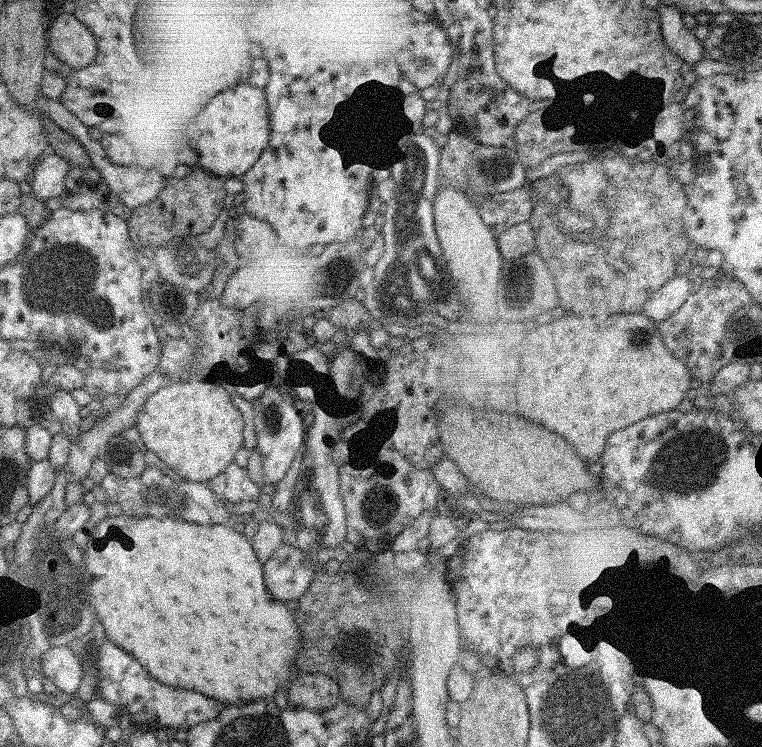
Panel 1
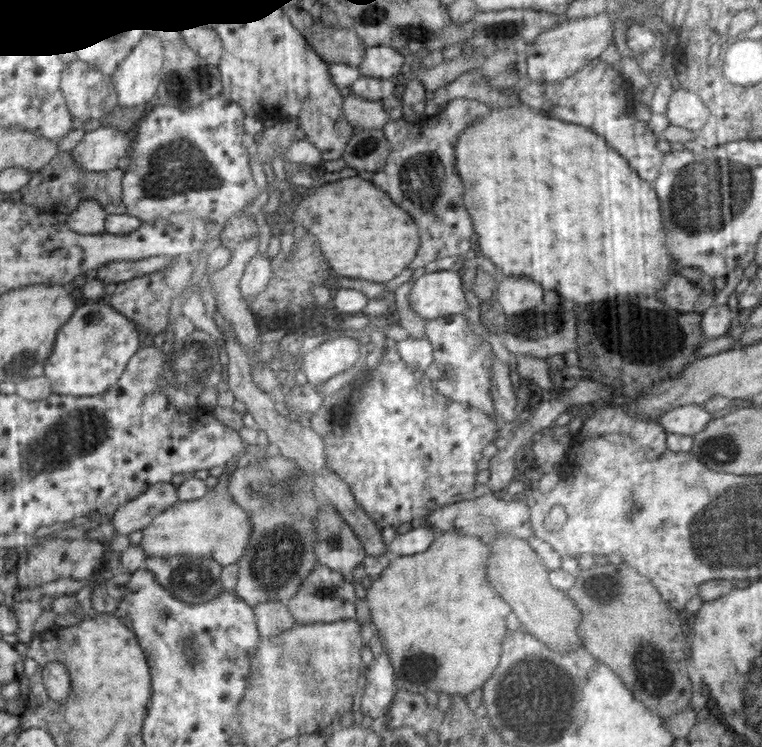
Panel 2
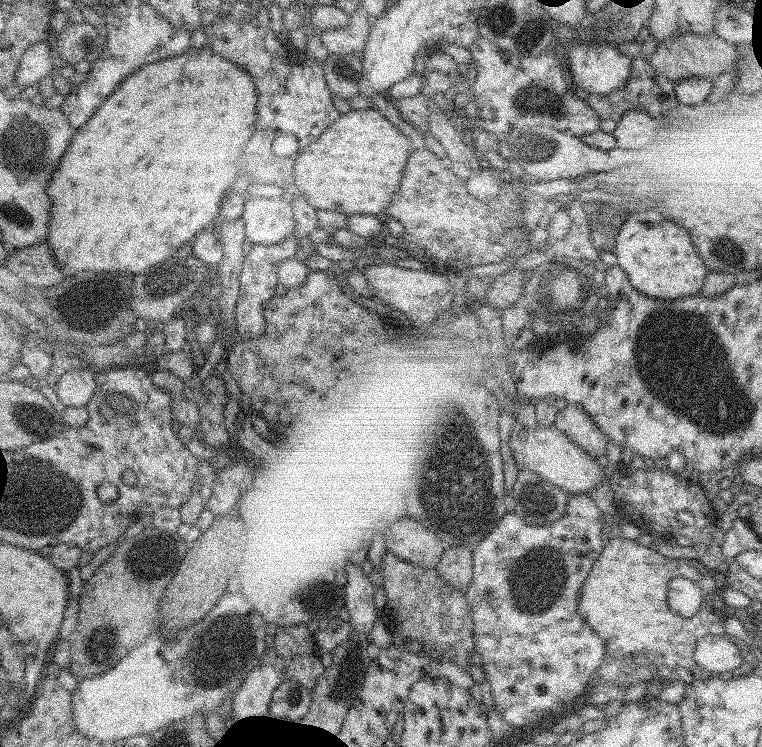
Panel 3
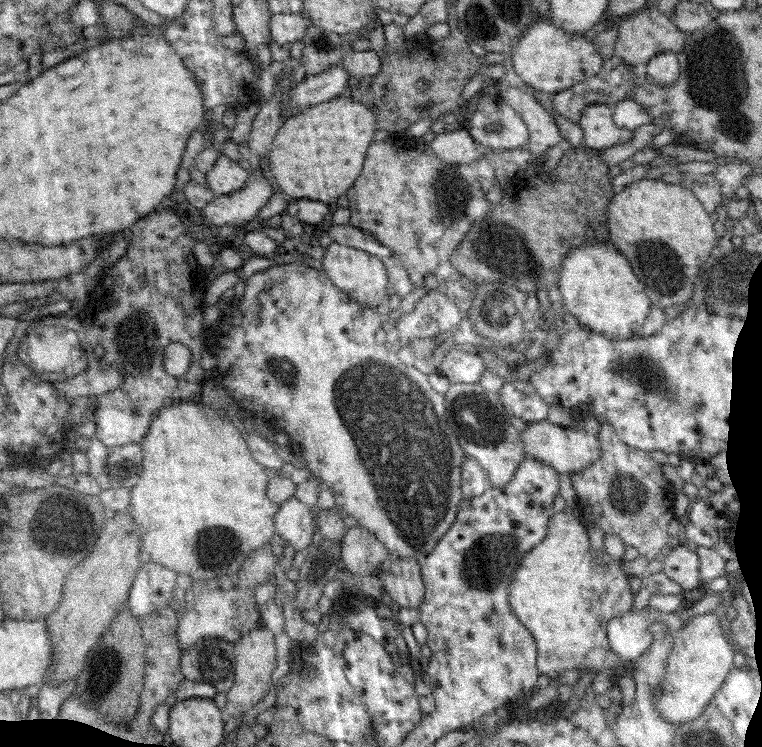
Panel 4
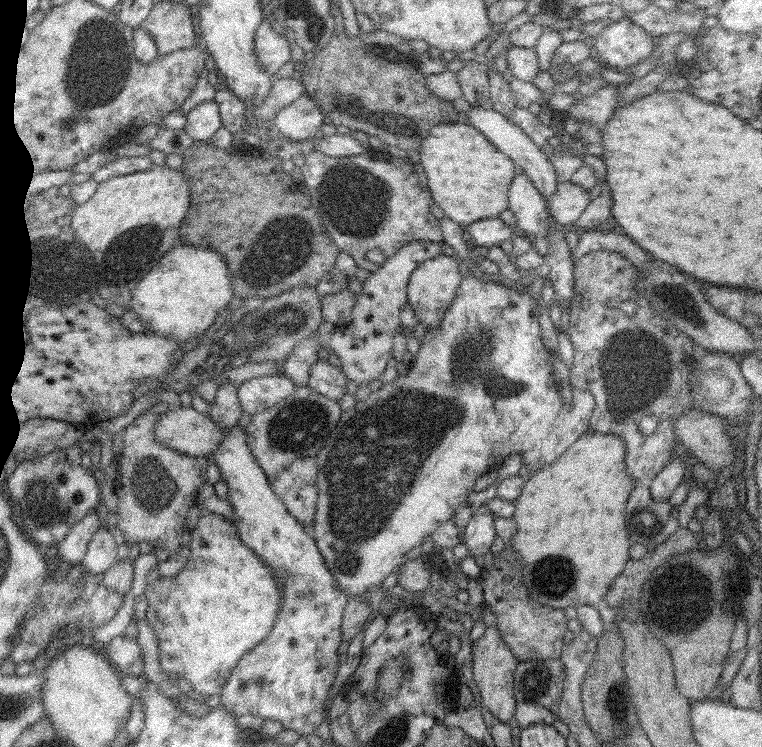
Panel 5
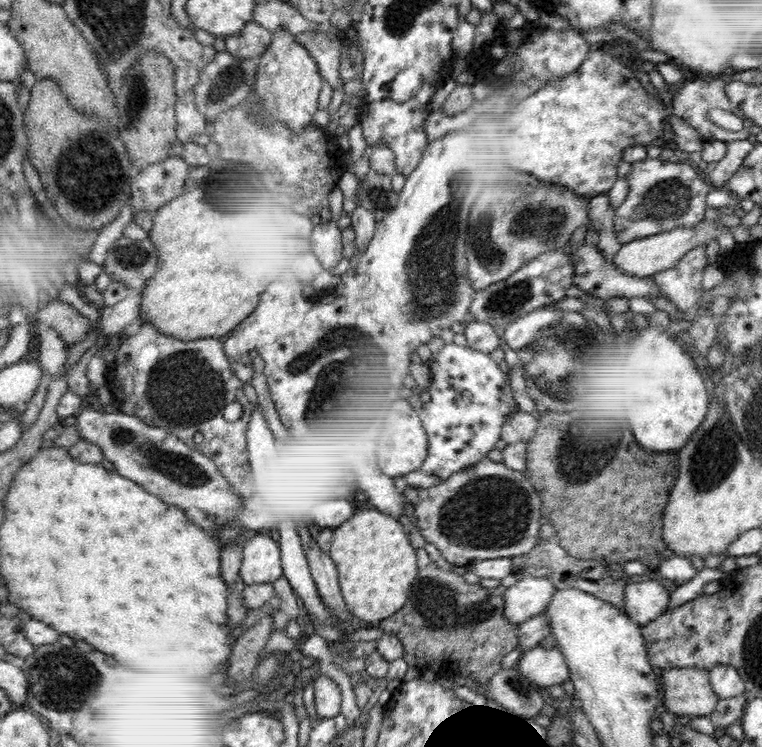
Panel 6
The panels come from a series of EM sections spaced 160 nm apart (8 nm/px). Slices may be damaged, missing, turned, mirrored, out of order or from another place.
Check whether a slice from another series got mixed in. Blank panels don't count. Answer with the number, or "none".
none

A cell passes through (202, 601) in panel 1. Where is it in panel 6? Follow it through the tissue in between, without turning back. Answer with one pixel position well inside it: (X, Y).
(87, 550)

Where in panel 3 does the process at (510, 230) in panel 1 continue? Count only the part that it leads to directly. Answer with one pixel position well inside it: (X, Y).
(457, 567)

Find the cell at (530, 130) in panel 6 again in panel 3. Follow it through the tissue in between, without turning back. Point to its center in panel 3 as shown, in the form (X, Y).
(651, 642)

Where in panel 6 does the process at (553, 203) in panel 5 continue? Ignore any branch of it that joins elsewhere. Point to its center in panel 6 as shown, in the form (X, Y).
(263, 559)

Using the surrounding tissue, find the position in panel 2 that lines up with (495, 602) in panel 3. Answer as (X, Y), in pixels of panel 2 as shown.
(236, 671)

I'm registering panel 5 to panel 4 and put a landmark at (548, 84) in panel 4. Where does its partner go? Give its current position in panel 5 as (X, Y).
(245, 85)

